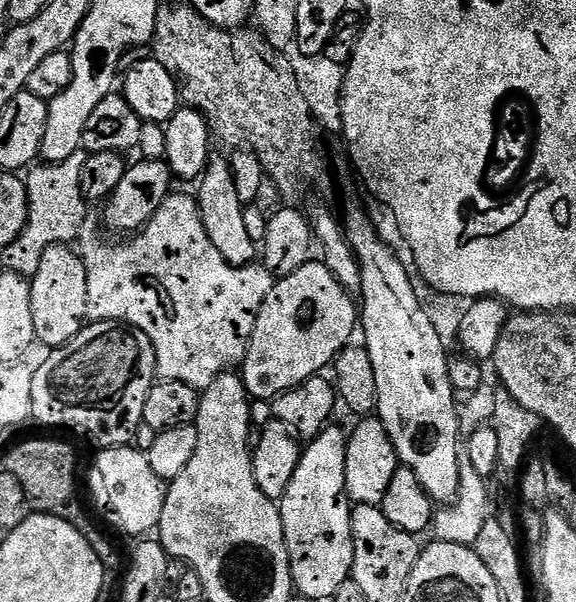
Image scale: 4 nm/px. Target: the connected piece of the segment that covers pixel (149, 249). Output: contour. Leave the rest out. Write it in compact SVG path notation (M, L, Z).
M167 193L165 200L160 204L160 208L152 216L150 222L146 223L133 236L119 242L122 242L119 246L113 246L112 243L105 242L98 235L98 226L93 220L87 220L82 223L82 230L76 239L76 246L80 251L82 263L86 265L86 275L88 276L86 318L90 322L124 322L128 326L135 326L140 332L144 332L144 336L148 336L148 340L154 346L154 368L157 377L162 380L180 380L199 392L207 390L221 374L241 367L246 360L246 349L250 343L252 328L256 324L256 316L260 312L268 292L272 292L276 276L272 272L268 272L268 268L261 264L230 266L228 260L224 260L224 256L220 256L220 252L216 252L216 247L212 245L212 240L208 240L208 232L204 232L204 224L198 211L198 199L191 195L189 198L186 194Z

